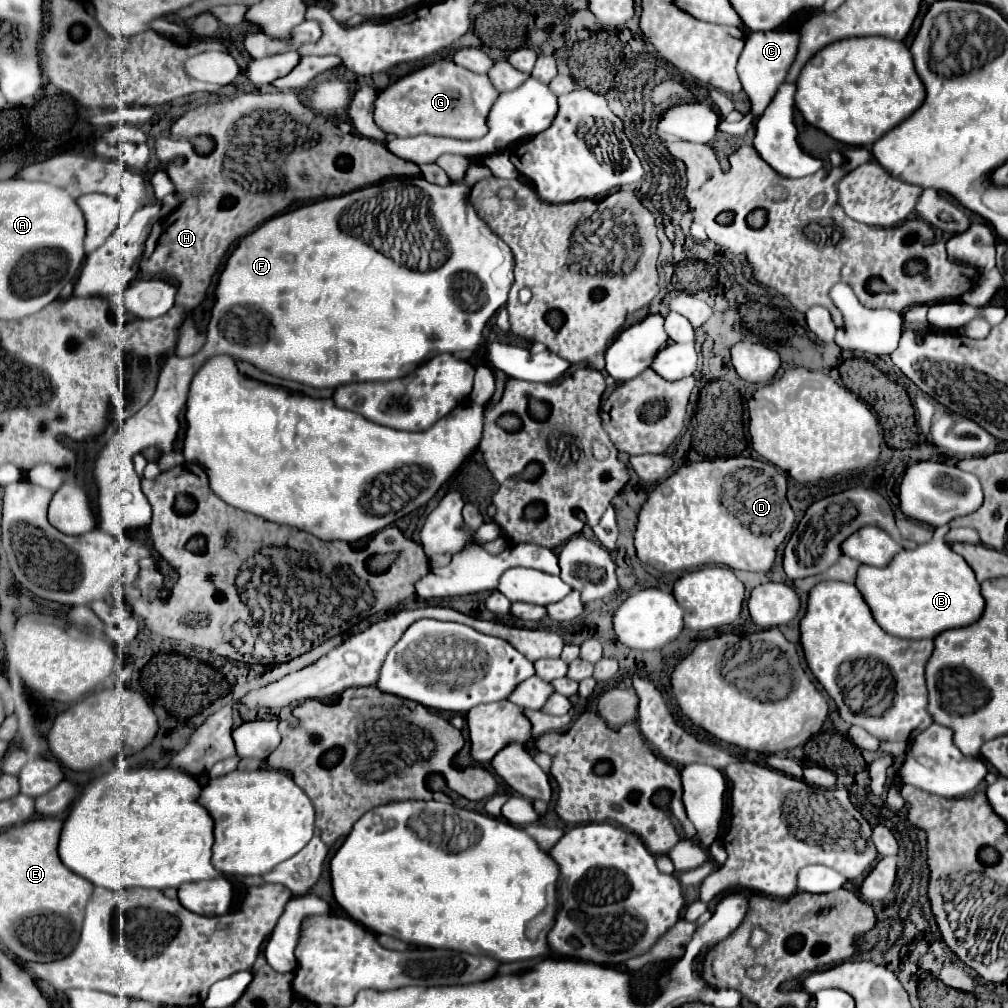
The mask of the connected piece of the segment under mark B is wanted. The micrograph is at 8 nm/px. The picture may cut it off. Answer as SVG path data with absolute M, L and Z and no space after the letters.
M948 527L934 531L934 537L910 551L900 551L886 567L860 565L856 587L870 607L874 619L890 635L904 639L934 639L938 633L974 623L984 611L984 597L972 567L944 543Z

